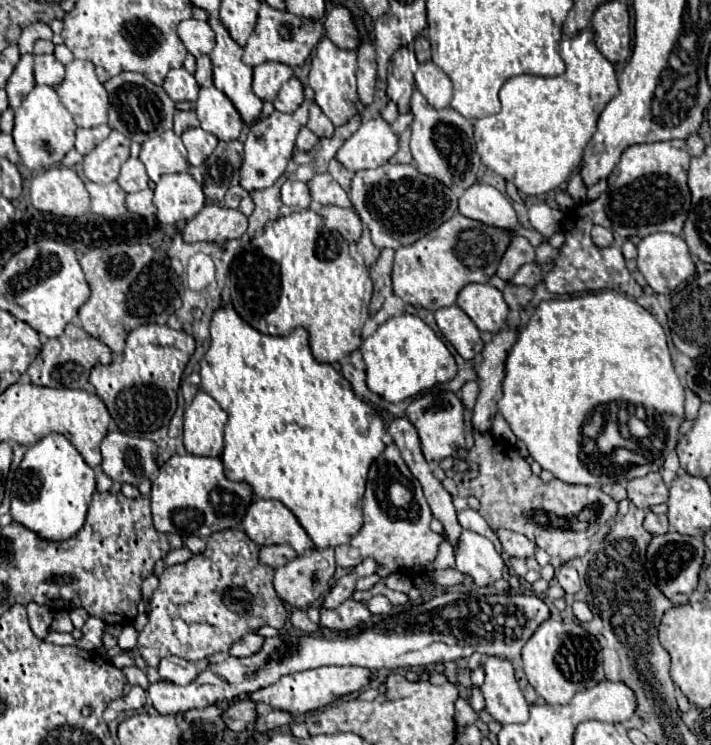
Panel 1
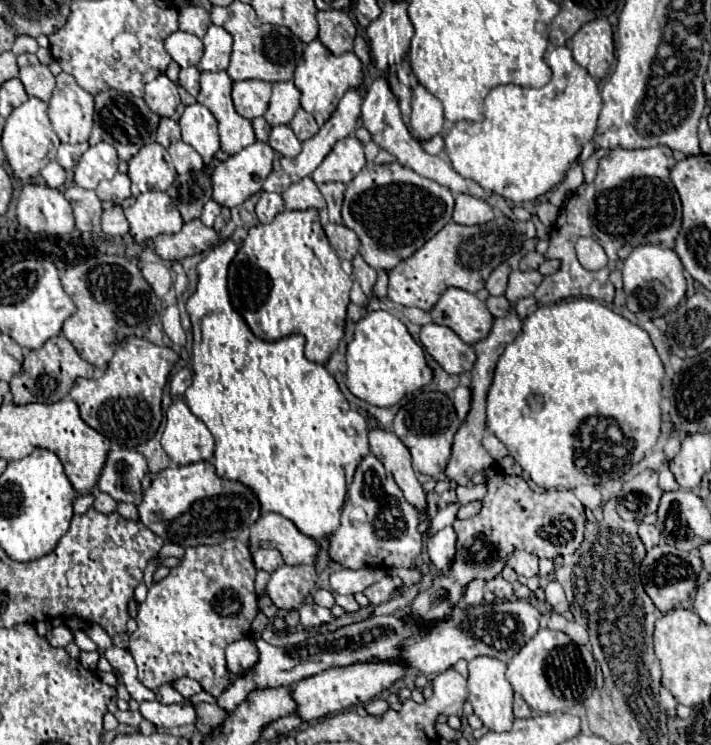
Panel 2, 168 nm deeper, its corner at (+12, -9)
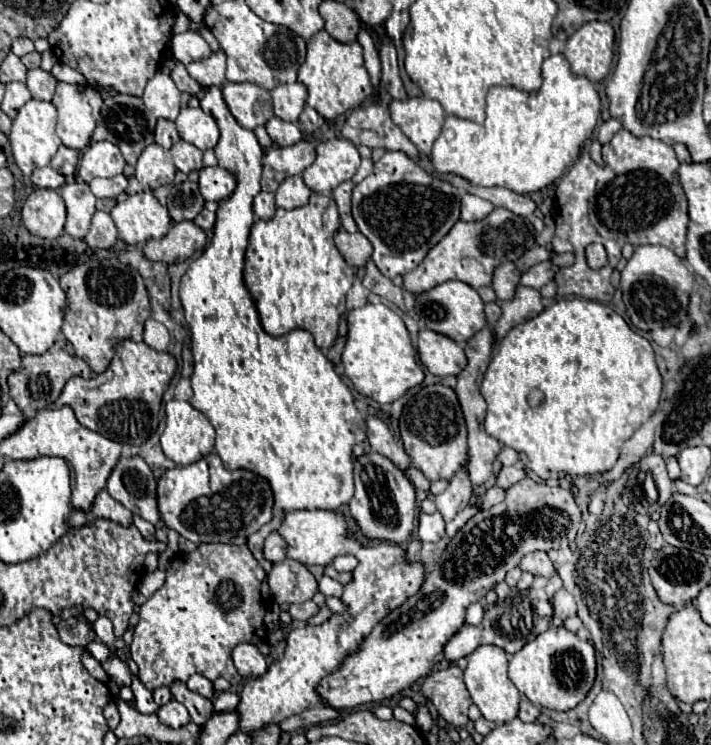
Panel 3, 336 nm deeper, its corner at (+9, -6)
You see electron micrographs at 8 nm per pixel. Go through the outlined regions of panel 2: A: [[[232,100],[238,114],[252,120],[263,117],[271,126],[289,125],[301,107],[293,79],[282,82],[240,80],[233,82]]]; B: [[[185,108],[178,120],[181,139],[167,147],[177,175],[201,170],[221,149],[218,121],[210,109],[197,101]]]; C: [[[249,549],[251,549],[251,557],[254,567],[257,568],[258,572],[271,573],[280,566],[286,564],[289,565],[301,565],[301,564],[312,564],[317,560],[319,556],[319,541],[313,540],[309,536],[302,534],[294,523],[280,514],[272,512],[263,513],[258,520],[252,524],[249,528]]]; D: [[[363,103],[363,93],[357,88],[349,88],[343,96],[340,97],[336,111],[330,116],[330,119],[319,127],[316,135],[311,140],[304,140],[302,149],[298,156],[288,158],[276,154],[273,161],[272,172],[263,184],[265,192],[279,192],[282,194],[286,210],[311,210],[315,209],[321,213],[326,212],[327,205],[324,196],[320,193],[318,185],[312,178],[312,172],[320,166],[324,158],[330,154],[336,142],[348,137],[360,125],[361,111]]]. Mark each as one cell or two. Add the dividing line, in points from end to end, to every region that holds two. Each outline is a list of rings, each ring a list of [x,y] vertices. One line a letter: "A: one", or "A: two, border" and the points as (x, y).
A: two, border (272, 83), (270, 97), (267, 108), (262, 114), (263, 116)
B: two, border (181, 140), (188, 143), (205, 162)
C: two, border (251, 551), (257, 547), (275, 548), (281, 553), (284, 563)
D: two, border (308, 177), (292, 183), (282, 194)

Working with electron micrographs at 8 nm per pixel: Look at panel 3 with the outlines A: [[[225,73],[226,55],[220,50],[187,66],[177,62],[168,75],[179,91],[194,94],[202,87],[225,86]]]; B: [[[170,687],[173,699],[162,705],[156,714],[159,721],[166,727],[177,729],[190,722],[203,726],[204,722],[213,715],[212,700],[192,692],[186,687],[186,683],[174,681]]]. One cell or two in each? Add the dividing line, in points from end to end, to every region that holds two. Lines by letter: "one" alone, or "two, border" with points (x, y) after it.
A: two, border (186, 66), (186, 72), (202, 86)
B: two, border (173, 699), (175, 698), (184, 706), (192, 721)

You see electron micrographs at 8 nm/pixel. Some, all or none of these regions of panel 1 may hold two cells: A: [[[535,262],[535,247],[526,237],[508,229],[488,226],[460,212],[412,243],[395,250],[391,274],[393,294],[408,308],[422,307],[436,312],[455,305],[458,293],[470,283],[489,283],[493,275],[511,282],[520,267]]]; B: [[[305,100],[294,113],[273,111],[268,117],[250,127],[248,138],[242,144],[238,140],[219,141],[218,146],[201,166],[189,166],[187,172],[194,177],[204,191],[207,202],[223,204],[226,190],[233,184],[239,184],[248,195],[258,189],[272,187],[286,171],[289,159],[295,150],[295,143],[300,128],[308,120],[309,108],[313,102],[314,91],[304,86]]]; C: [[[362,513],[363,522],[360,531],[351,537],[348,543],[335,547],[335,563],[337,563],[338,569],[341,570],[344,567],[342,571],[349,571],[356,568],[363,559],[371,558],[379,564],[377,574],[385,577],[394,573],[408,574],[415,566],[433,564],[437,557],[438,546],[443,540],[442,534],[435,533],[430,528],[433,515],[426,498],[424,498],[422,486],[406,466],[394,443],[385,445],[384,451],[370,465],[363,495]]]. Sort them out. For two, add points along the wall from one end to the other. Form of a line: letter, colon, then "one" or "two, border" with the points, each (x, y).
A: two, border (515, 235), (501, 256), (495, 273)
B: two, border (243, 143), (243, 153), (238, 168), (238, 182)
C: one

